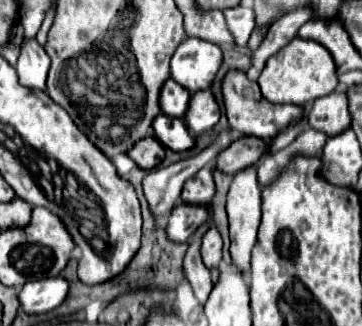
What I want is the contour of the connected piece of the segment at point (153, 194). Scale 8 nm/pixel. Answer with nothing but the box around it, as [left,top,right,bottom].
[143,132,231,220]

